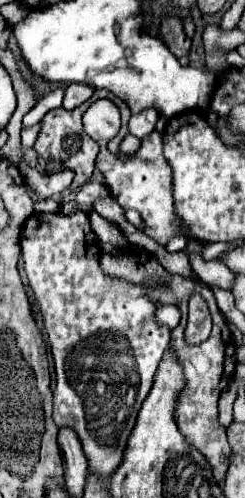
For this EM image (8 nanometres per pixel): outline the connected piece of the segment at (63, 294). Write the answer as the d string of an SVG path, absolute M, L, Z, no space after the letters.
M83 211L79 213L73 213L73 215L63 215L63 213L43 213L43 215L31 215L23 227L21 227L21 255L23 255L23 261L25 261L25 273L27 273L27 281L29 281L29 287L35 295L35 301L41 309L41 315L43 315L43 325L45 325L45 331L47 331L47 341L49 341L49 347L51 347L51 353L53 353L53 361L55 361L55 391L53 391L53 403L55 403L55 409L53 409L53 419L59 427L67 425L67 427L73 427L83 443L83 451L87 455L87 461L89 461L89 467L93 471L97 471L99 475L103 477L109 477L117 465L121 463L121 457L123 457L123 449L127 445L127 437L135 425L135 419L137 419L137 413L141 409L141 403L145 401L145 397L149 395L151 387L153 387L153 377L157 373L157 367L161 363L161 357L163 353L167 351L167 345L169 345L169 333L171 329L169 327L159 327L155 321L153 321L153 313L157 309L155 303L151 303L147 297L143 297L143 289L137 287L137 285L131 285L131 283L125 283L125 281L111 281L107 279L101 269L99 269L99 253L101 253L101 247L99 247L99 241L89 225L89 215L85 215Z

